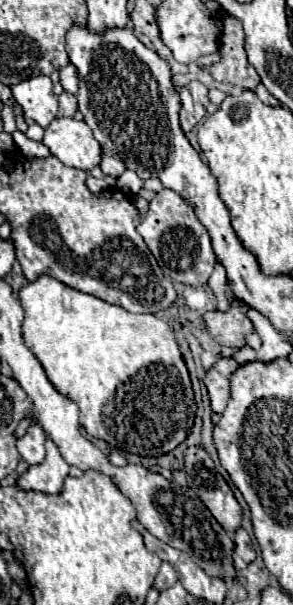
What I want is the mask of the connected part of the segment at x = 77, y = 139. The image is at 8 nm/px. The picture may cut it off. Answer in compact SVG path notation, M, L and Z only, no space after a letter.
M60 117L54 119L46 131L42 143L50 149L54 157L58 157L64 165L76 167L82 171L90 171L100 165L100 143L92 137L92 129L78 119Z

